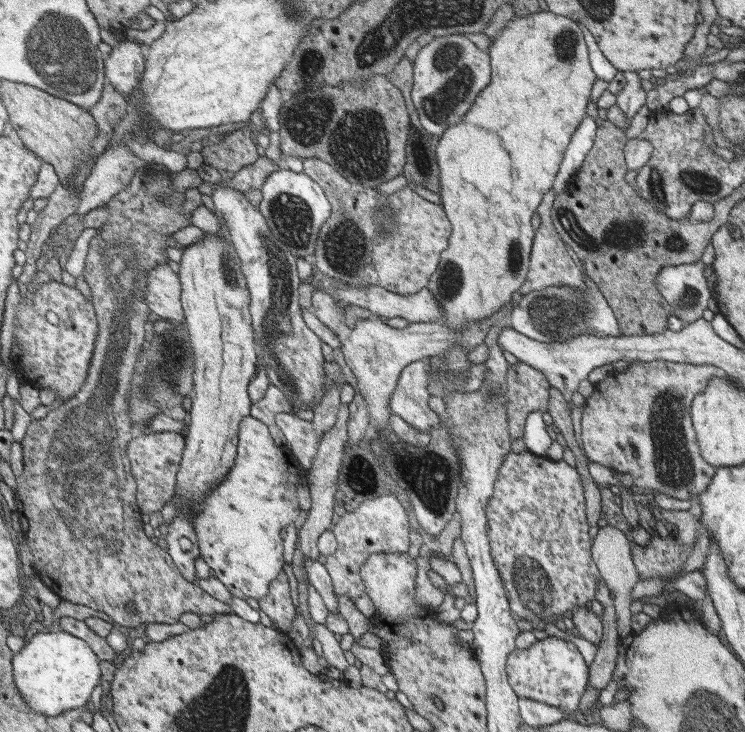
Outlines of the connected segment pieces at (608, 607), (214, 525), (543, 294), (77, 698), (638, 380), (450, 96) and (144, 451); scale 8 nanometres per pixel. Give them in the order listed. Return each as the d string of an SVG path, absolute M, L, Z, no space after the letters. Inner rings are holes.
M603 580L597 582L594 599L603 605L600 618L604 624L604 638L596 646L597 653L589 666L589 684L601 690L612 678L616 666L617 638L620 637L617 634L617 612L613 608L613 597Z
M251 416L241 418L237 427L237 449L233 466L227 470L219 486L205 498L200 513L191 520L203 562L213 570L213 576L227 588L231 596L260 599L267 595L269 582L282 570L283 545L279 531L293 523L301 510L293 487L294 475L298 470L299 465L290 459L283 446L275 446L265 424Z
M589 282L589 286L587 292L563 286L548 286L528 292L511 309L508 326L515 332L539 342L565 341L583 333L619 336L617 322L602 292L595 283Z
M67 631L38 632L13 658L13 672L17 688L25 702L39 714L59 716L73 709L85 707L101 680L101 662L85 639Z
M663 360L620 365L597 384L599 396L589 396L581 412L581 448L590 462L631 476L632 489L653 491L677 500L701 493L716 467L704 462L697 447L689 404L718 373L709 364Z
M465 33L437 36L417 51L413 59L413 83L409 96L425 132L441 136L449 125L464 118L481 89L489 84L487 54L467 40Z
M175 432L139 434L129 444L129 458L133 463L133 474L137 477L139 506L147 516L153 512L161 512L165 502L172 498L175 473L179 469L183 450L184 438Z

